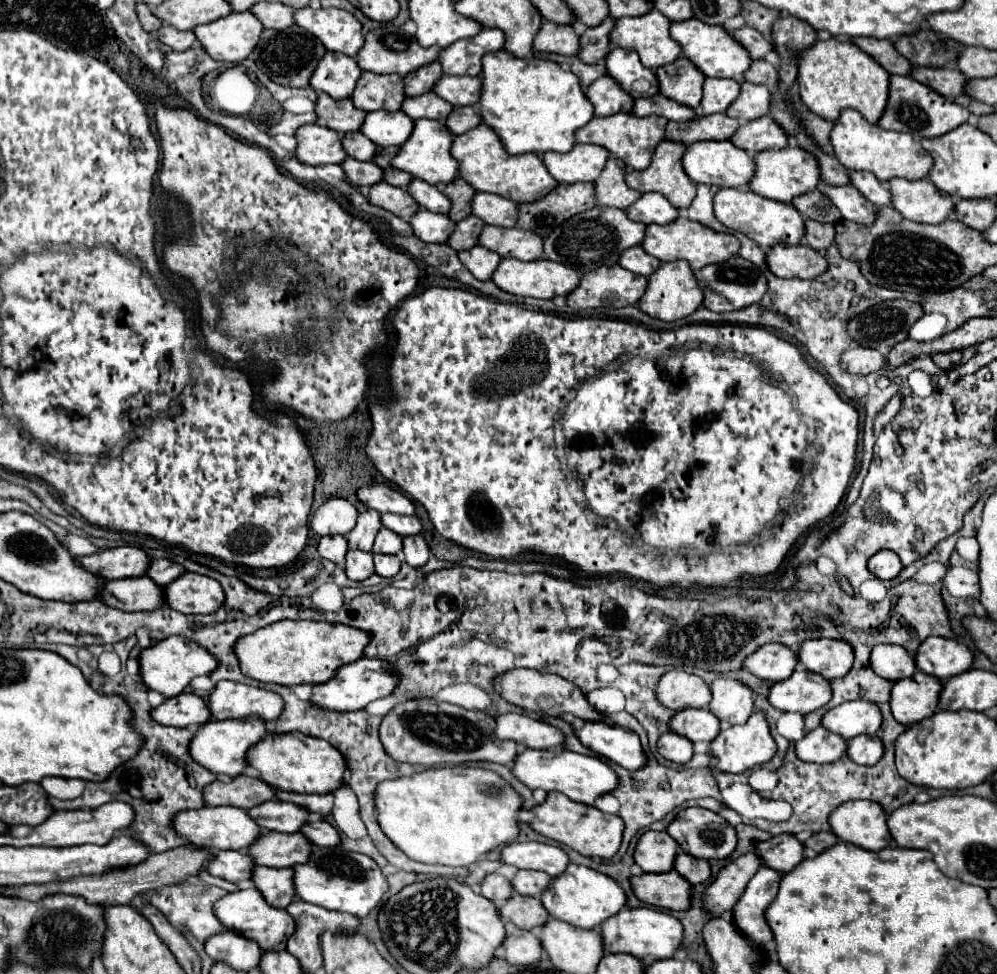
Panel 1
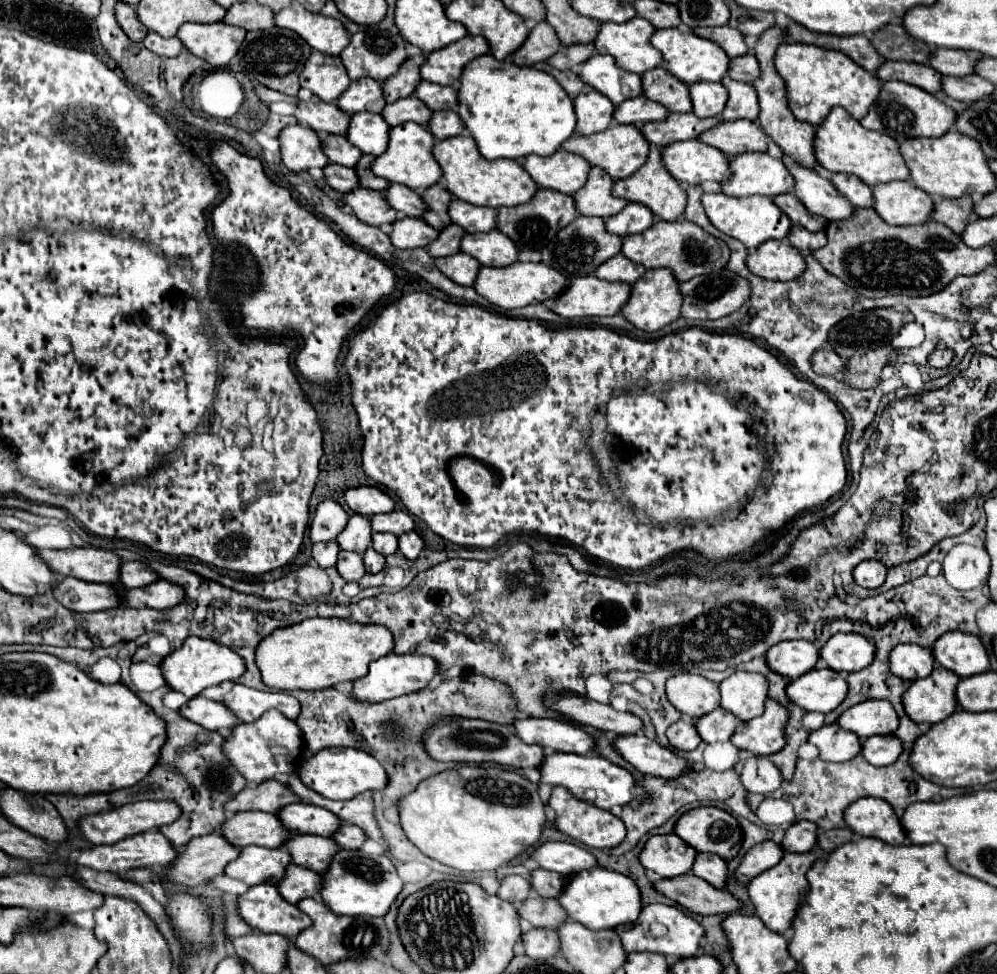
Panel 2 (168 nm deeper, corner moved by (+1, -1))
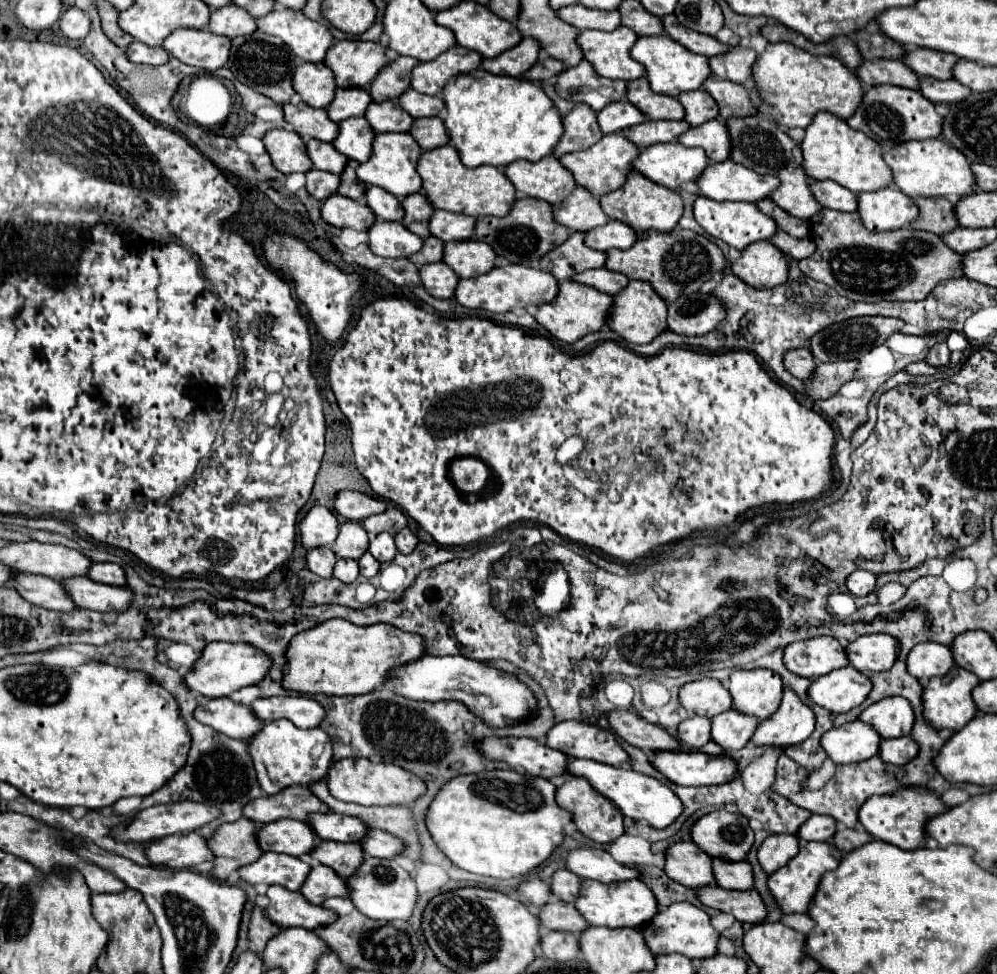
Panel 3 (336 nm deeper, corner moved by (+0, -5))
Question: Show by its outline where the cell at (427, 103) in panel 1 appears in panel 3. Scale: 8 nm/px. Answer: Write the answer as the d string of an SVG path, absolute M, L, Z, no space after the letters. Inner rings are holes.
M395 101L371 103L365 111L365 119L369 121L375 133L389 133L389 131L405 133L413 125L413 117L409 117Z

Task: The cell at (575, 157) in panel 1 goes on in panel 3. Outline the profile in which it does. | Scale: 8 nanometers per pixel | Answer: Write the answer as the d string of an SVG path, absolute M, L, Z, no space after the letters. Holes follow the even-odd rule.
M545 155L535 163L515 161L513 165L507 165L503 173L519 195L543 199L551 205L565 201L565 197L577 187L573 175L553 155Z

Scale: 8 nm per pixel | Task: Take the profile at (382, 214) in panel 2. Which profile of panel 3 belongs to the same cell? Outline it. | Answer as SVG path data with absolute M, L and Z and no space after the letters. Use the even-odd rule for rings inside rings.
M339 193L327 197L321 203L321 217L333 227L339 227L339 229L351 227L355 231L367 231L375 219L373 211L367 205L353 201L349 197L343 197Z

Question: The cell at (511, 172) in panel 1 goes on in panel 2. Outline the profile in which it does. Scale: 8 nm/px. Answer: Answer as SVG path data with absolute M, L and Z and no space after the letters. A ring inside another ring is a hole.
M458 135L452 139L444 139L444 141L436 141L434 145L434 157L438 159L442 171L444 171L444 185L448 187L450 193L454 193L454 197L474 203L474 205L488 205L488 207L516 207L520 203L526 203L534 197L534 193L538 191L538 185L532 181L530 173L526 169L520 167L518 161L508 161L508 159L500 159L500 161L488 161L480 155L480 149L476 145L476 141L472 141L474 137L470 135Z

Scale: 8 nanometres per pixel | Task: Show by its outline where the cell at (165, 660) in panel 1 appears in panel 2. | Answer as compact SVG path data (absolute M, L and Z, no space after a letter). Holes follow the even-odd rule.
M186 637L182 647L174 649L170 655L166 655L160 661L160 669L164 675L164 681L170 689L184 693L186 697L196 697L202 689L220 685L222 681L236 681L240 673L244 673L244 661L228 647L200 637Z

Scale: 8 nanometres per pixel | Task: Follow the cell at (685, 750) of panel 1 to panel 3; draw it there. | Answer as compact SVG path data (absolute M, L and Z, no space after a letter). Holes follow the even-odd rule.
M691 715L677 729L677 737L689 749L701 749L711 739L711 719L701 715Z

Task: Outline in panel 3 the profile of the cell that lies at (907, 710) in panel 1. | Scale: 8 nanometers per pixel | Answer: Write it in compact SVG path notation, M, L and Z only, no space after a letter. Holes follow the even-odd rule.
M953 667L947 675L933 677L923 691L925 719L937 729L951 729L951 731L963 729L979 713L971 697L971 691L975 689L975 685L979 685L979 679L973 673L967 673L963 667Z

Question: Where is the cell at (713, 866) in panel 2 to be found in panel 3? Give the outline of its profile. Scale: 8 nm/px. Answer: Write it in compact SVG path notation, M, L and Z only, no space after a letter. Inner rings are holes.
M713 859L717 885L723 889L753 889L753 867L747 861Z

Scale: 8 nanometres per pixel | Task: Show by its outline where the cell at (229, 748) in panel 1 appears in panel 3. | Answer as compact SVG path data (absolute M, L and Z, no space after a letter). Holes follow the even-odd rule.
M287 719L265 723L249 745L257 779L267 795L275 795L291 785L311 785L327 777L333 763L333 741L323 729L299 729Z

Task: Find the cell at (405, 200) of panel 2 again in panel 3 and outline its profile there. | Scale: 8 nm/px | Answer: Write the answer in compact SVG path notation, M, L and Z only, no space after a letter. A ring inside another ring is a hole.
M377 187L365 189L365 203L375 213L375 217L381 217L383 221L401 221L401 207L399 201Z

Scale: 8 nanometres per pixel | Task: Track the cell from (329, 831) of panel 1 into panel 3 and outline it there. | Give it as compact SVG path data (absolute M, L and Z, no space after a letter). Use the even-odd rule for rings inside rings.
M371 829L369 837L365 837L365 841L361 841L365 845L365 853L373 855L373 857L397 857L405 851L405 843L381 829Z

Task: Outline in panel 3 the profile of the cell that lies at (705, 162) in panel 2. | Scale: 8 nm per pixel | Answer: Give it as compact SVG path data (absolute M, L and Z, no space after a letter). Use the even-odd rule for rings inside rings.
M659 143L641 151L631 165L633 171L653 183L677 189L685 181L695 181L707 163L703 149L691 149L681 143Z

